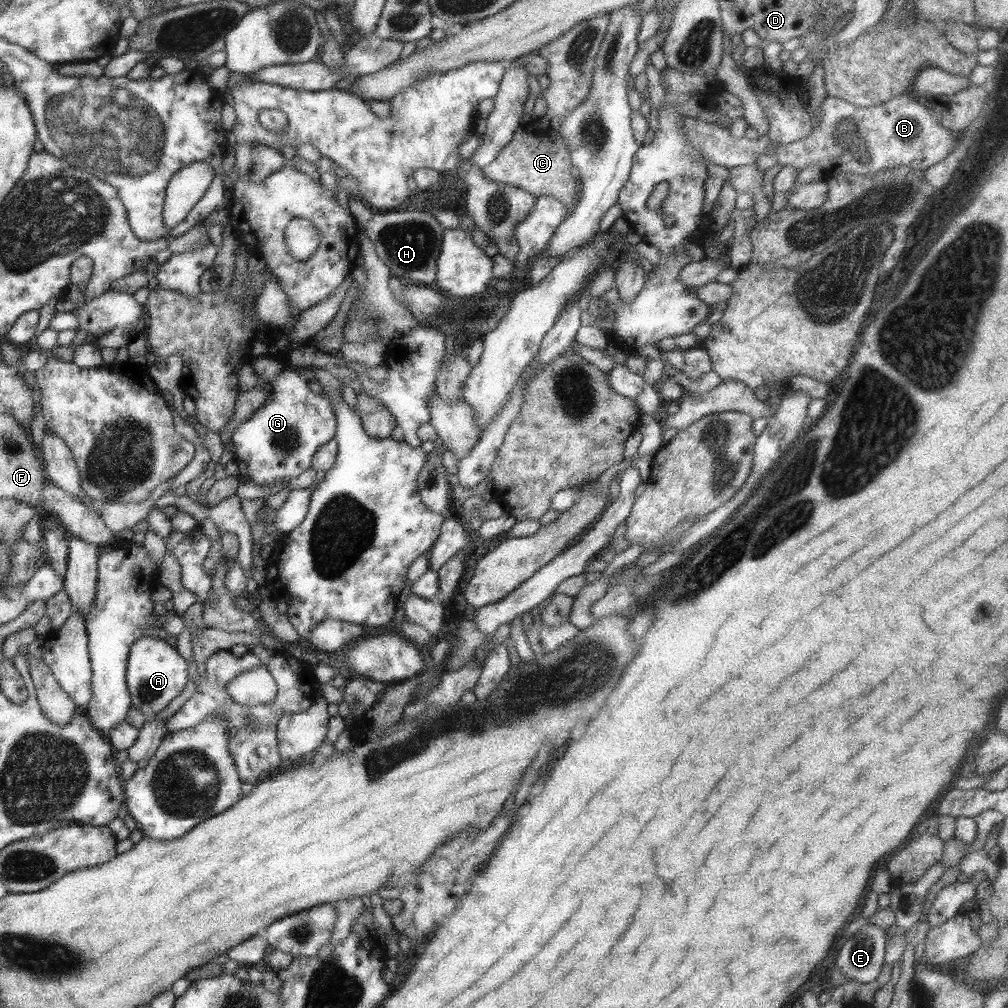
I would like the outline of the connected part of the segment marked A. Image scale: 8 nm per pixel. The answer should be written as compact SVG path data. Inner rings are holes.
M143 636L130 647L126 665L126 682L132 707L140 710L145 720L164 710L172 700L180 696L188 676L187 660L178 651L157 637Z

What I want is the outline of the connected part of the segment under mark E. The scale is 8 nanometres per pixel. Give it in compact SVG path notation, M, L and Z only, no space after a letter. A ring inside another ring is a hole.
M864 925L841 946L836 967L847 980L872 982L884 966L886 947L886 931L876 925Z

